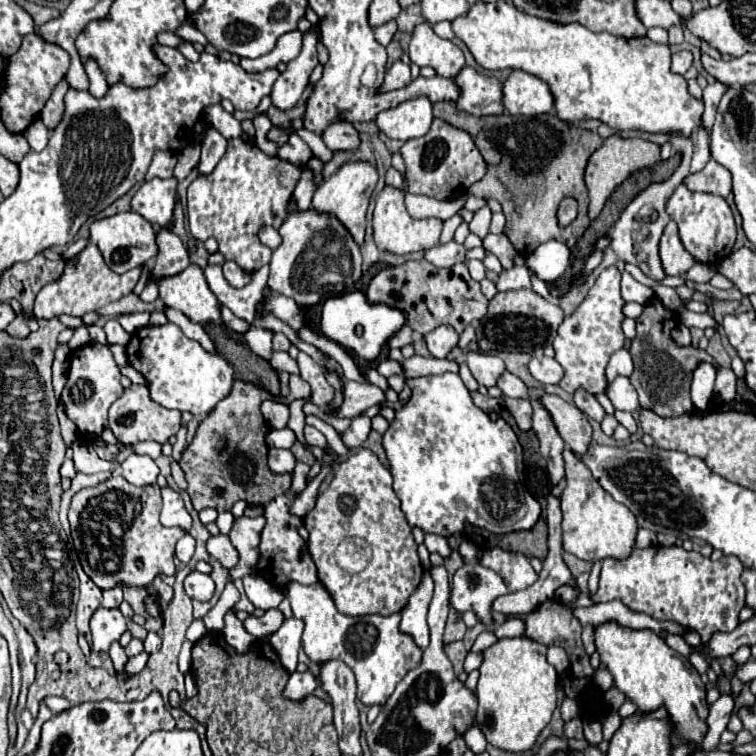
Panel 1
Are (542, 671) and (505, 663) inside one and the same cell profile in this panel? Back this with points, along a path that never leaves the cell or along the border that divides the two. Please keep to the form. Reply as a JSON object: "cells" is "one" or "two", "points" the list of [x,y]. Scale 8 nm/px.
{"cells":"one","points":[[524,666]]}

